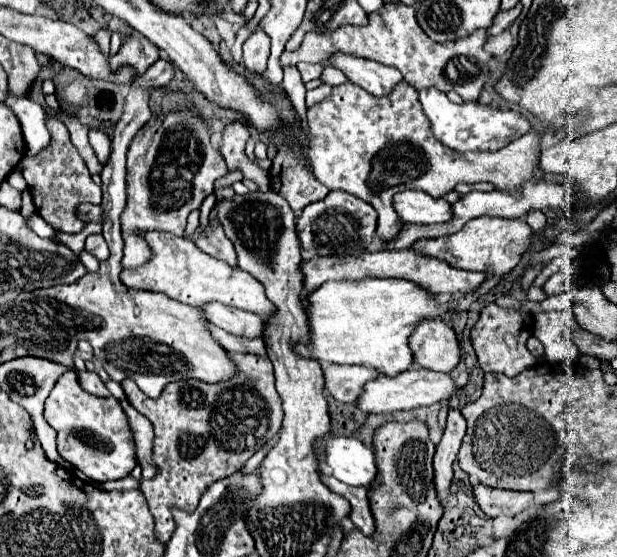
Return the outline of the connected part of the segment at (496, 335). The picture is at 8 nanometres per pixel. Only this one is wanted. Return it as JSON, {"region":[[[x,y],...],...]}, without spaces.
{"region":[[[495,304],[485,306],[477,324],[471,330],[473,348],[477,352],[479,366],[483,368],[483,372],[501,372],[505,376],[519,376],[519,372],[525,372],[527,368],[533,368],[539,362],[547,362],[545,356],[537,358],[525,346],[527,338],[533,334],[533,328],[535,328],[533,314],[525,310],[499,308]]]}

